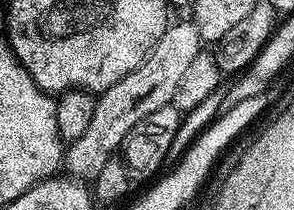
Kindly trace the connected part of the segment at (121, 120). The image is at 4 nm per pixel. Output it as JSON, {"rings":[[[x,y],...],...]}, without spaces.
{"rings":[[[191,20],[180,21],[177,25],[176,22],[169,24],[168,30],[164,32],[162,39],[158,39],[155,49],[144,58],[144,62],[130,71],[130,75],[118,79],[114,87],[96,97],[94,119],[90,119],[86,135],[67,146],[63,168],[68,168],[67,172],[73,178],[92,183],[102,167],[121,152],[126,135],[130,135],[134,123],[142,123],[142,119],[146,119],[150,111],[158,111],[158,107],[166,107],[172,103],[182,74],[190,68],[190,63],[194,63],[201,51],[200,35]]]}

